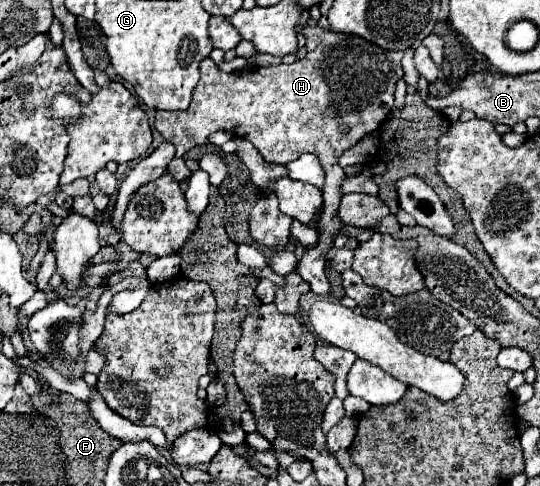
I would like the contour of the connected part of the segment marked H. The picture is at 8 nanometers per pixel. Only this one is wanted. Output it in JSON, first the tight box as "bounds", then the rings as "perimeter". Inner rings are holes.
{"bounds":[155,25,403,295],"perimeter":[[[305,25],[303,27],[303,35],[307,39],[307,43],[305,43],[307,55],[303,59],[297,59],[291,65],[259,67],[257,73],[255,73],[255,69],[223,73],[213,63],[211,57],[205,57],[201,61],[201,79],[199,79],[197,87],[193,89],[193,101],[191,101],[189,109],[185,109],[185,111],[163,111],[163,109],[157,109],[155,127],[165,137],[165,141],[175,145],[175,149],[177,149],[175,157],[183,157],[189,149],[209,143],[211,133],[215,133],[219,129],[251,141],[257,147],[257,151],[263,155],[263,159],[269,161],[269,163],[287,165],[287,163],[295,161],[303,153],[315,153],[321,159],[321,165],[325,169],[323,215],[319,217],[319,225],[317,225],[317,231],[319,231],[321,237],[319,237],[319,243],[315,247],[309,247],[309,249],[303,251],[303,255],[301,255],[301,259],[297,263],[297,273],[309,285],[315,287],[313,293],[327,295],[329,281],[325,277],[325,257],[327,257],[329,249],[333,247],[333,241],[335,241],[339,229],[343,227],[343,223],[345,225],[353,225],[353,227],[375,229],[379,225],[379,221],[389,215],[389,209],[377,197],[361,195],[361,193],[347,193],[341,199],[341,183],[345,179],[345,173],[339,167],[337,159],[341,157],[343,151],[347,151],[349,147],[359,143],[363,135],[375,131],[385,121],[385,117],[389,115],[389,111],[393,107],[395,85],[397,85],[397,81],[403,75],[403,69],[401,69],[403,51],[387,51],[387,49],[381,49],[381,47],[373,45],[371,41],[365,41],[363,37],[357,37],[357,35],[351,35],[351,33],[339,33],[339,31],[323,29],[319,25],[313,25],[313,27]]]}

